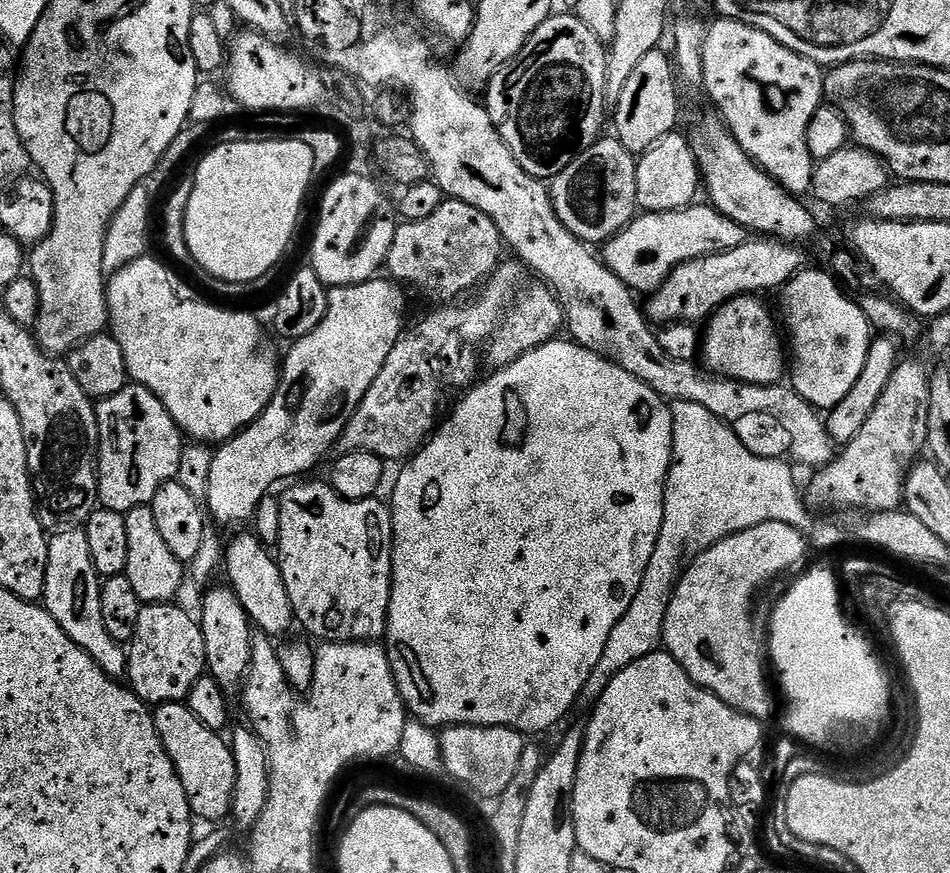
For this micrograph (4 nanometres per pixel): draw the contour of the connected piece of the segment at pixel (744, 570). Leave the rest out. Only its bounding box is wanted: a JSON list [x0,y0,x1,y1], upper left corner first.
[663,522,810,722]

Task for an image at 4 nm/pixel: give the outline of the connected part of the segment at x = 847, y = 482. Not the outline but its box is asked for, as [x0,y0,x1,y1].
[806,359,930,514]

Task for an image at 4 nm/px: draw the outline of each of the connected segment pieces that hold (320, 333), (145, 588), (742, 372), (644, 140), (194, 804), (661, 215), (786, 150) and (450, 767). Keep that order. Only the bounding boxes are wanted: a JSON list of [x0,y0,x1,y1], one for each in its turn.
[[206,278,408,525],[124,507,186,605],[702,294,786,386],[614,51,680,154],[155,703,238,824],[602,202,750,294],[702,18,825,198],[440,725,525,800]]

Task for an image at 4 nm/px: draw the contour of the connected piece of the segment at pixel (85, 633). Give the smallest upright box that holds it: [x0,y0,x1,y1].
[42,526,128,678]

